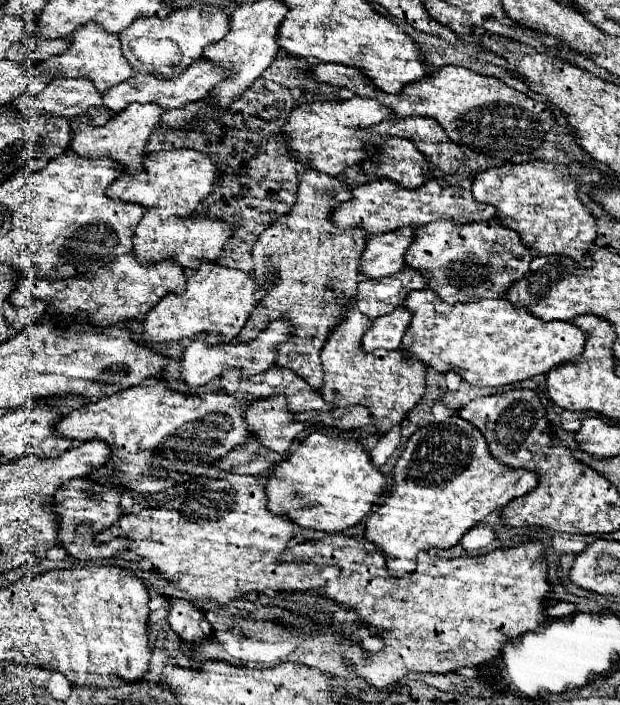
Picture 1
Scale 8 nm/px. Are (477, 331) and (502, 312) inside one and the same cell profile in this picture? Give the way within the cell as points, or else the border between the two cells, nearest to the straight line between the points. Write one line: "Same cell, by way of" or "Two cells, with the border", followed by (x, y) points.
Same cell, by way of (492, 327)

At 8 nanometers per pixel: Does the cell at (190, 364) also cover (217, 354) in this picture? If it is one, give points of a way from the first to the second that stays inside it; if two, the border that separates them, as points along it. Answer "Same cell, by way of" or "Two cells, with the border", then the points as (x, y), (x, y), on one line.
Same cell, by way of (192, 366)

